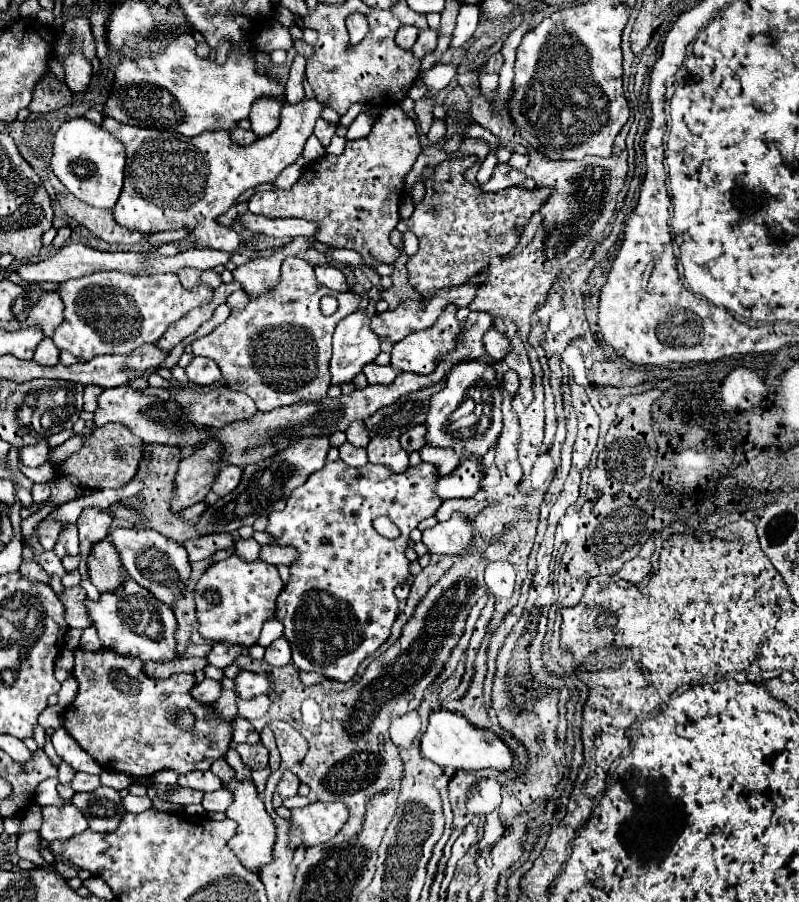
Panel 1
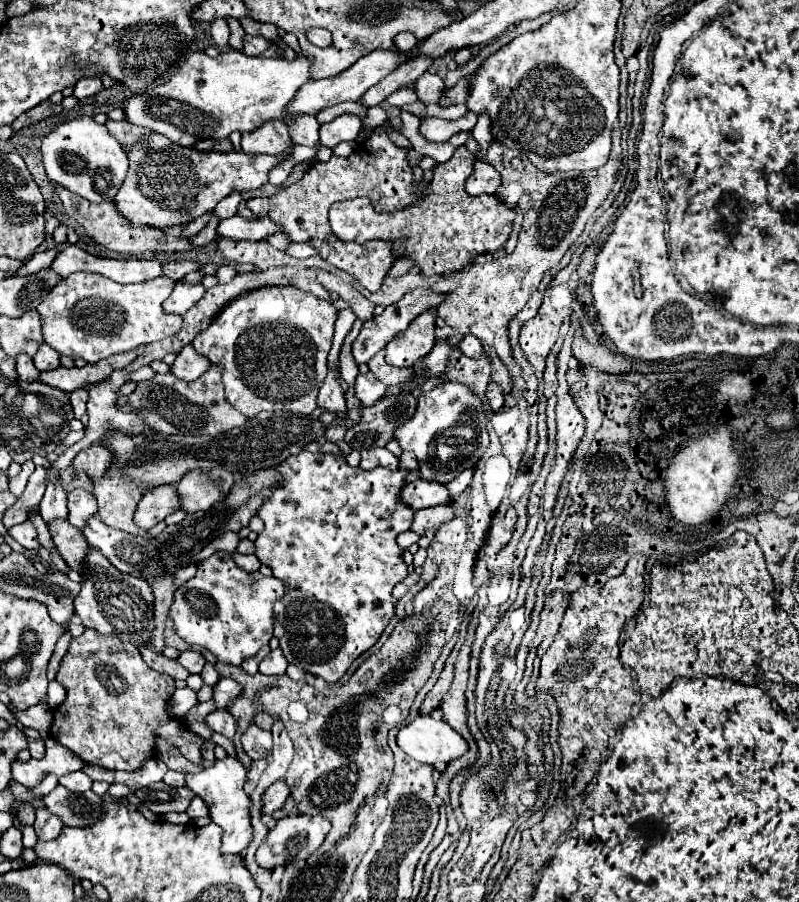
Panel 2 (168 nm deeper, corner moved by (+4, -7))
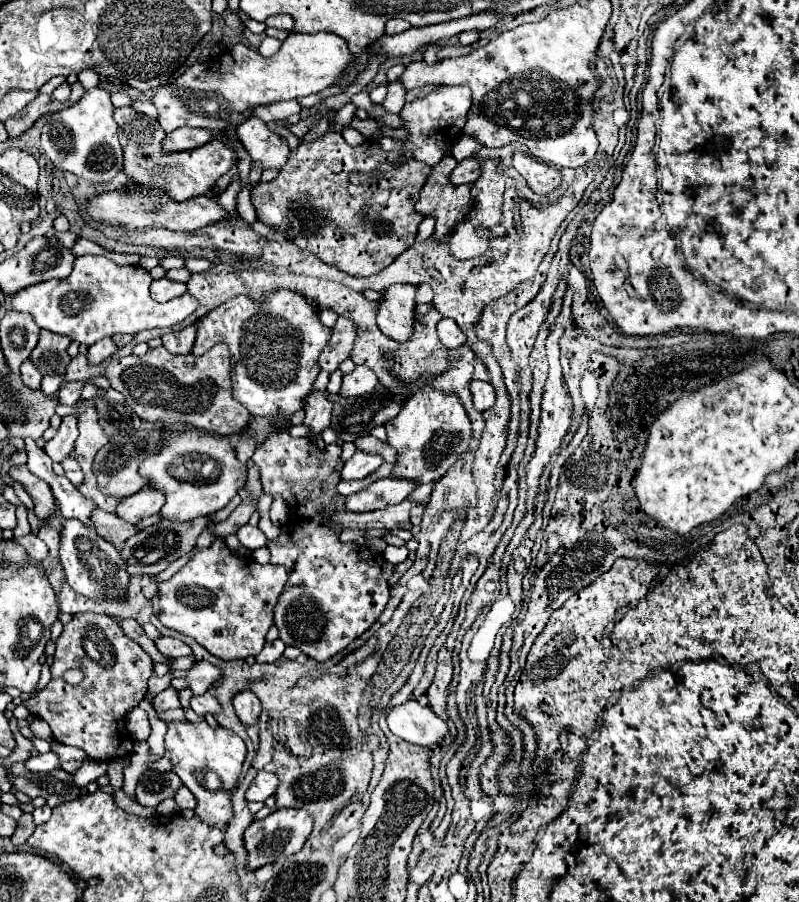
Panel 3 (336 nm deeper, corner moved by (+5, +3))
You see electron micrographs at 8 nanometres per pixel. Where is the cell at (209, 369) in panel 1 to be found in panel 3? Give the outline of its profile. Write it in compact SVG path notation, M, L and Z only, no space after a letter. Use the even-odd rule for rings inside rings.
M188 325L180 331L172 331L172 333L162 335L162 345L174 355L188 355L192 351L194 337L196 337L196 327Z

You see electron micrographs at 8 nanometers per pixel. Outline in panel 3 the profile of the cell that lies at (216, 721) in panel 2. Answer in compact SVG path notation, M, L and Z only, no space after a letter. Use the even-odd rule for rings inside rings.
M206 691L204 695L194 695L192 699L190 699L190 707L198 713L198 715L206 715L206 713L218 713L220 711L220 703L216 701L216 697L210 693L210 691Z

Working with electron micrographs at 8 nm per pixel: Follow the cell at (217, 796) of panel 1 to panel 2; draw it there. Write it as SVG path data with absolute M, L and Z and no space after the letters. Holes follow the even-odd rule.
M195 797L189 805L189 809L185 811L191 819L197 819L197 817L207 817L209 815L209 807L205 805L205 801L201 797Z

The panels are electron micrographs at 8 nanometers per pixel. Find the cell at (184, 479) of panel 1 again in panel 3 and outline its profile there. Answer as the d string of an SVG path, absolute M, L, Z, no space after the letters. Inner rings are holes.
M144 487L138 493L126 497L116 507L116 515L128 523L138 523L146 517L152 517L164 505L164 495L160 491L152 491L152 487Z

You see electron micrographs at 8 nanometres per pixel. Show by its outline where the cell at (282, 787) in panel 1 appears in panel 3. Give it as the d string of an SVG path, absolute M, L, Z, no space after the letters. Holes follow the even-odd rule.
M258 771L258 775L252 779L248 791L246 791L246 801L266 801L270 795L274 795L278 787L278 777L268 771Z

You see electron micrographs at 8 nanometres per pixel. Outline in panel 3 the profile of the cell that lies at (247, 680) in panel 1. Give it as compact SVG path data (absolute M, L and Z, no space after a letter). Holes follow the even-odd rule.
M196 661L190 669L186 669L186 681L194 695L202 695L204 691L208 691L210 685L218 677L220 677L220 669L210 663L204 663L204 661Z

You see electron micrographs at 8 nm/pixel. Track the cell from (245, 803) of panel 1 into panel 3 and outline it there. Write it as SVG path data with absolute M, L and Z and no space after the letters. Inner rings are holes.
M170 721L166 733L164 755L172 763L172 771L182 779L182 783L192 791L198 805L194 809L196 817L206 823L224 827L232 817L230 793L240 777L242 763L246 757L244 741L224 727L210 727L206 721Z

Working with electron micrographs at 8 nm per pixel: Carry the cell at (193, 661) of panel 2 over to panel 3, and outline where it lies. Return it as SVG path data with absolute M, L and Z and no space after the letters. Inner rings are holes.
M158 637L154 643L156 643L156 649L166 657L188 657L192 653L188 651L186 643L174 637Z

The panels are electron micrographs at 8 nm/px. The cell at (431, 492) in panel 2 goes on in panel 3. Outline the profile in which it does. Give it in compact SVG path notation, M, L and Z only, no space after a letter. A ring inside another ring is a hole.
M392 477L380 479L374 481L370 487L348 495L344 501L344 509L354 513L386 509L388 505L402 503L414 491L414 487L416 485L408 483L406 479L392 479Z

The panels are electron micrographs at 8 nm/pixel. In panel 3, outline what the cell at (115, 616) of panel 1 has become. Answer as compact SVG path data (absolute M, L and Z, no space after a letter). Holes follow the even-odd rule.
M60 517L60 527L62 529L60 529L58 559L66 573L66 581L70 583L70 587L90 599L120 597L126 591L130 577L124 571L124 563L120 563L118 549L106 539L100 539L90 527L86 527L78 519Z

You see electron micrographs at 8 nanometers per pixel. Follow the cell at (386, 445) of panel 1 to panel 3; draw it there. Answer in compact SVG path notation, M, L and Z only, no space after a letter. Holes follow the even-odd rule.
M356 451L342 467L340 477L342 481L352 481L352 479L364 479L366 475L370 475L372 471L376 471L382 465L382 457L380 455L370 455L364 451Z

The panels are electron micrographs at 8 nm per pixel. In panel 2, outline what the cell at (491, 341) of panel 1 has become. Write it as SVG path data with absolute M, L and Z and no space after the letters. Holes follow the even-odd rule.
M465 335L463 341L459 343L459 351L467 357L483 357L485 355L485 349L483 349L483 343L473 337L473 335Z

